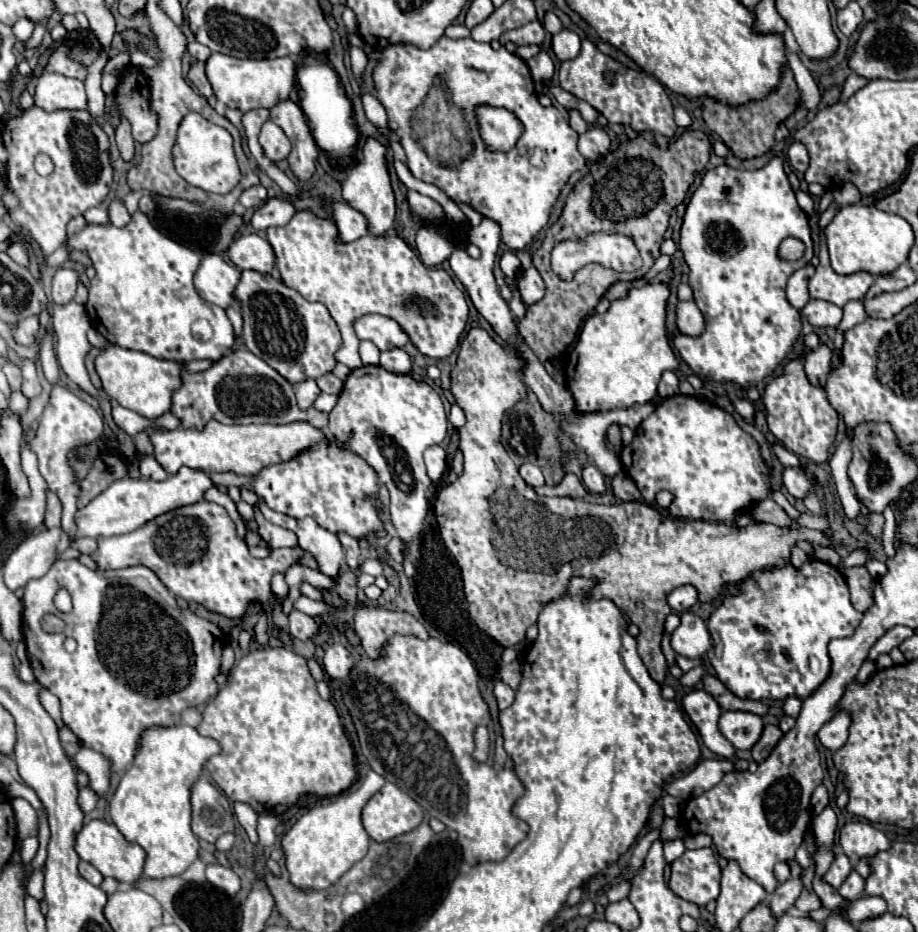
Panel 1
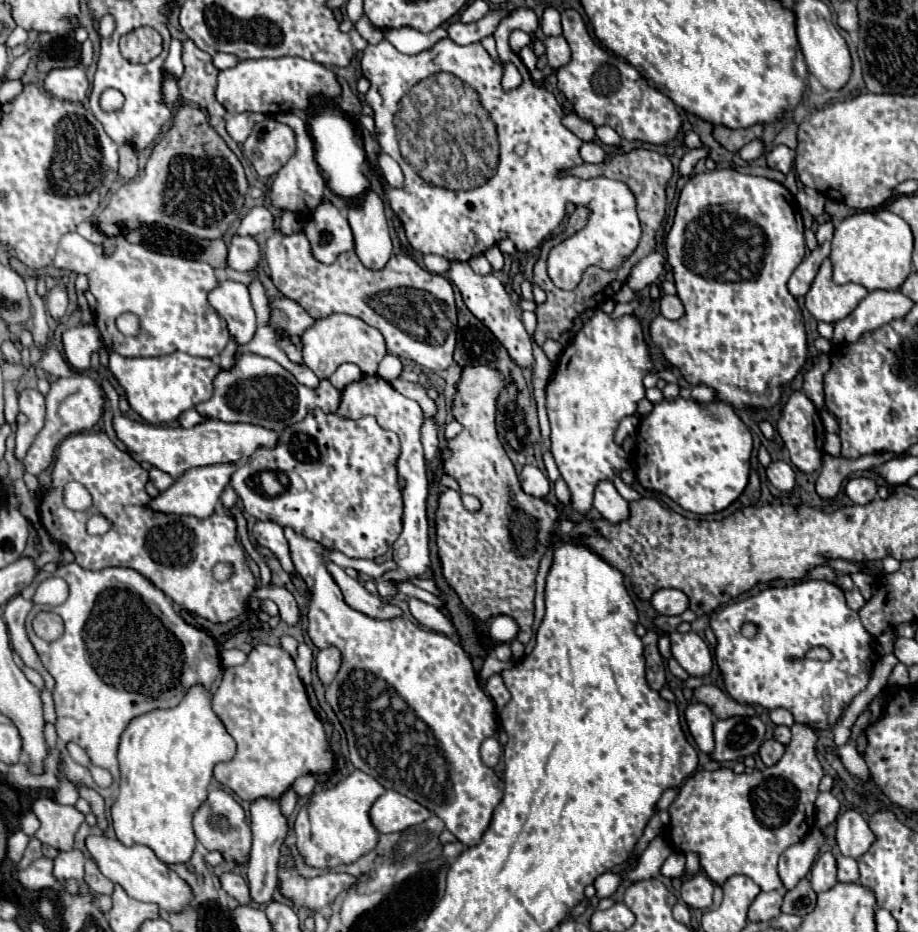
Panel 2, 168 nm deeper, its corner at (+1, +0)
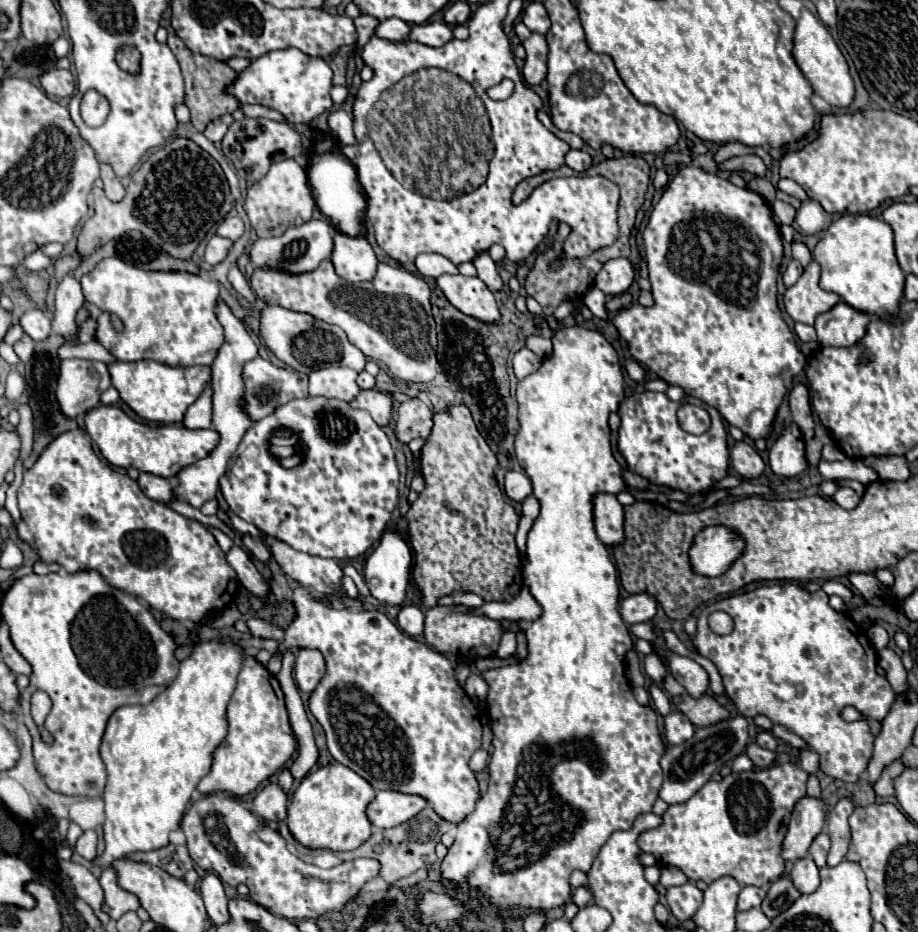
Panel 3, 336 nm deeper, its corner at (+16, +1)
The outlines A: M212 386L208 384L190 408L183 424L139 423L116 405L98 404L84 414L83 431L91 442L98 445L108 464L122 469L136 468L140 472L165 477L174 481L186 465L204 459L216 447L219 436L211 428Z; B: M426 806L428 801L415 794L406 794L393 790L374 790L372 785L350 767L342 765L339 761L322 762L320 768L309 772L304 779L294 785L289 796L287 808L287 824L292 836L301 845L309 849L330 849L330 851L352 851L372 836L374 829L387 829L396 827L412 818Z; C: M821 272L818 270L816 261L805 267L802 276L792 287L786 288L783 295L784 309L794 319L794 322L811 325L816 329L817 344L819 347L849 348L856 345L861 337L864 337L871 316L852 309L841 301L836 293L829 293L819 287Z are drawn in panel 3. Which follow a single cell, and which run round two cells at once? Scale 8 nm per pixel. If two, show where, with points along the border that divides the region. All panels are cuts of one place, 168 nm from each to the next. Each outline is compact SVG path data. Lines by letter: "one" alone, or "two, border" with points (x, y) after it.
A: two, border (182, 424), (187, 428), (210, 428)
B: two, border (375, 790), (373, 798), (365, 811), (367, 818), (374, 828)
C: two, border (840, 299), (828, 310), (821, 312), (815, 318), (813, 326)

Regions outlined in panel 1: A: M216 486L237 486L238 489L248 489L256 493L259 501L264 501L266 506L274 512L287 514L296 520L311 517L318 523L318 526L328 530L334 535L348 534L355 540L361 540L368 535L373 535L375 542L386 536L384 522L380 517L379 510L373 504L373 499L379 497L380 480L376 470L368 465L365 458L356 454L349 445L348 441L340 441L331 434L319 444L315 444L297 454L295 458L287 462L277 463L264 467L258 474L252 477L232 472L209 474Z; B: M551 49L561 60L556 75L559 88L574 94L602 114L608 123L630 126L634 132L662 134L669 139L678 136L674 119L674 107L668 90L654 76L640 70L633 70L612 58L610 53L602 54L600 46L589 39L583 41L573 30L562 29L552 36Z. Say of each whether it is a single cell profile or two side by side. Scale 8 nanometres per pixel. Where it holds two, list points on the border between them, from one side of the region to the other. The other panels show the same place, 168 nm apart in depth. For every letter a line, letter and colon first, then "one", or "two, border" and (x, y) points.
A: one
B: two, border (581, 40), (580, 49), (577, 54), (571, 59), (561, 61)

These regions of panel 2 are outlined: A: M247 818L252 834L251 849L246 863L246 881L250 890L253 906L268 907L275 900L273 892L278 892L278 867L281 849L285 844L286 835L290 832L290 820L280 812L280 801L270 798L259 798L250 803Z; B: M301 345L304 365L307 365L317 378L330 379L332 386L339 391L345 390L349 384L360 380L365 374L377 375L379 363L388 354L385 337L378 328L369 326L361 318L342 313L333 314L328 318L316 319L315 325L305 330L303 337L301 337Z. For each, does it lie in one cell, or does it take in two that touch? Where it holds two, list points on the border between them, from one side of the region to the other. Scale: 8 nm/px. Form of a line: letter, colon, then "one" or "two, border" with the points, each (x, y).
A: one
B: two, border (364, 374), (354, 363), (343, 362), (330, 375), (330, 378)

